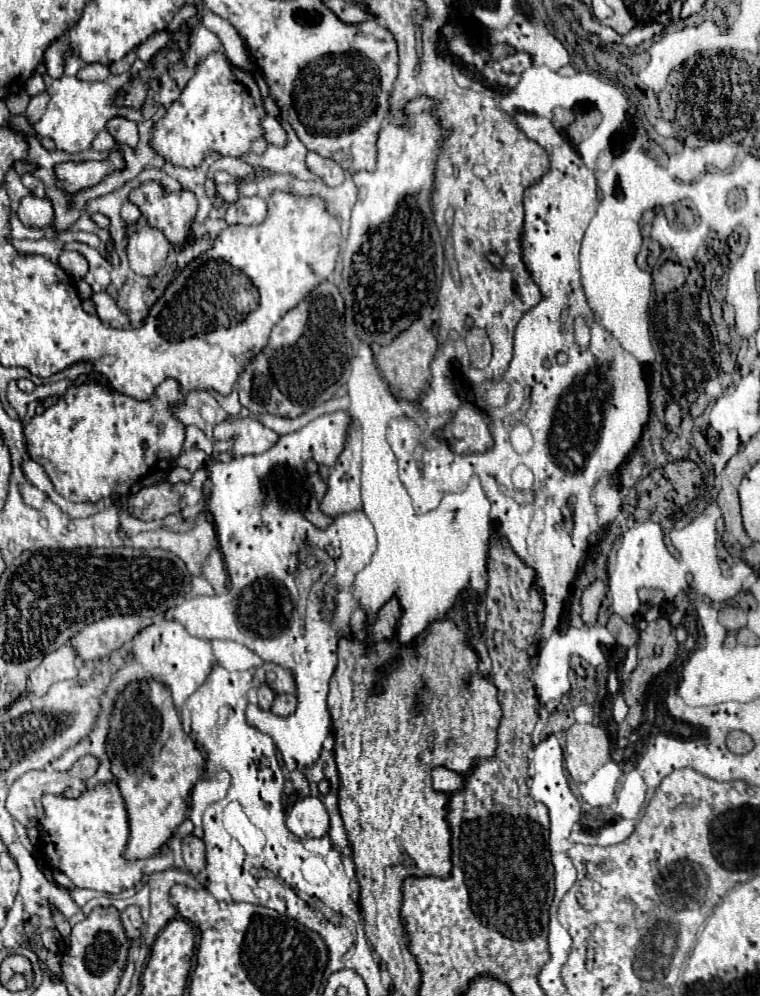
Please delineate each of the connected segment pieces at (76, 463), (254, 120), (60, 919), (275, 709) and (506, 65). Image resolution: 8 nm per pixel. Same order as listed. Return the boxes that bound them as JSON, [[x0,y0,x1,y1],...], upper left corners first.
[[26,378,184,502],[152,52,264,168],[50,906,72,940],[270,694,296,716],[500,52,532,74]]

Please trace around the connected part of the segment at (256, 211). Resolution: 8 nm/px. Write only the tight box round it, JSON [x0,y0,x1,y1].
[226,196,266,224]

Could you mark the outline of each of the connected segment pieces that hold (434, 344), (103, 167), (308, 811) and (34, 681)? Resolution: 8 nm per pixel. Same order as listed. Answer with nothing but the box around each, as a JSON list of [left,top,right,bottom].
[[376,320,438,398],[56,150,124,192],[286,796,330,840],[28,644,78,696]]

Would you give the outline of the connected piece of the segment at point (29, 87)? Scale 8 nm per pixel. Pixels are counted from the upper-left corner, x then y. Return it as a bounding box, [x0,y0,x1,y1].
[26,72,44,96]

